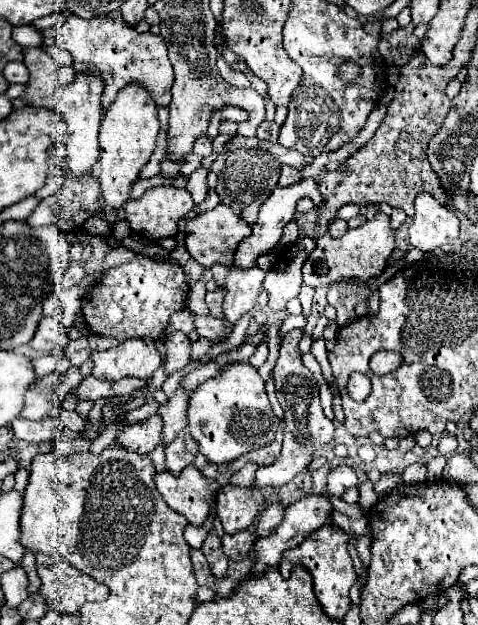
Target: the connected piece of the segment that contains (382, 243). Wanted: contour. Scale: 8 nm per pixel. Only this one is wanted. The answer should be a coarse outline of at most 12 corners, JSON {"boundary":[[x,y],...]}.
{"boundary":[[389,217],[335,239],[323,235],[303,265],[303,283],[375,279],[395,247]]}

